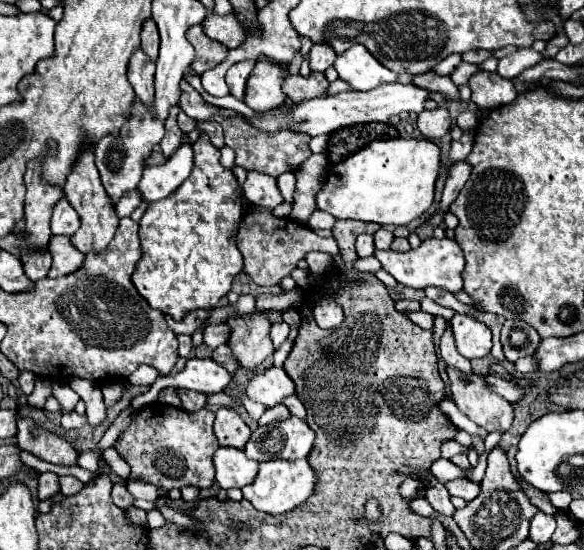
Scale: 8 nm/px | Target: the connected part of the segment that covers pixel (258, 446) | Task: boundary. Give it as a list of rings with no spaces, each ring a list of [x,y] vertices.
[[[288,417],[284,421],[274,421],[266,427],[258,427],[246,447],[244,453],[254,461],[270,461],[270,459],[302,459],[308,457],[314,445],[314,431],[306,425],[306,421],[298,417]]]

